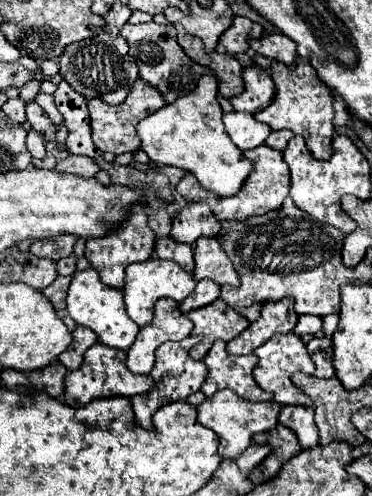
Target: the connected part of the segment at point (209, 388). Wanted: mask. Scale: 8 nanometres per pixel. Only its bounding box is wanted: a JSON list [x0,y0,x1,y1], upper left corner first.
[200,339,272,401]

